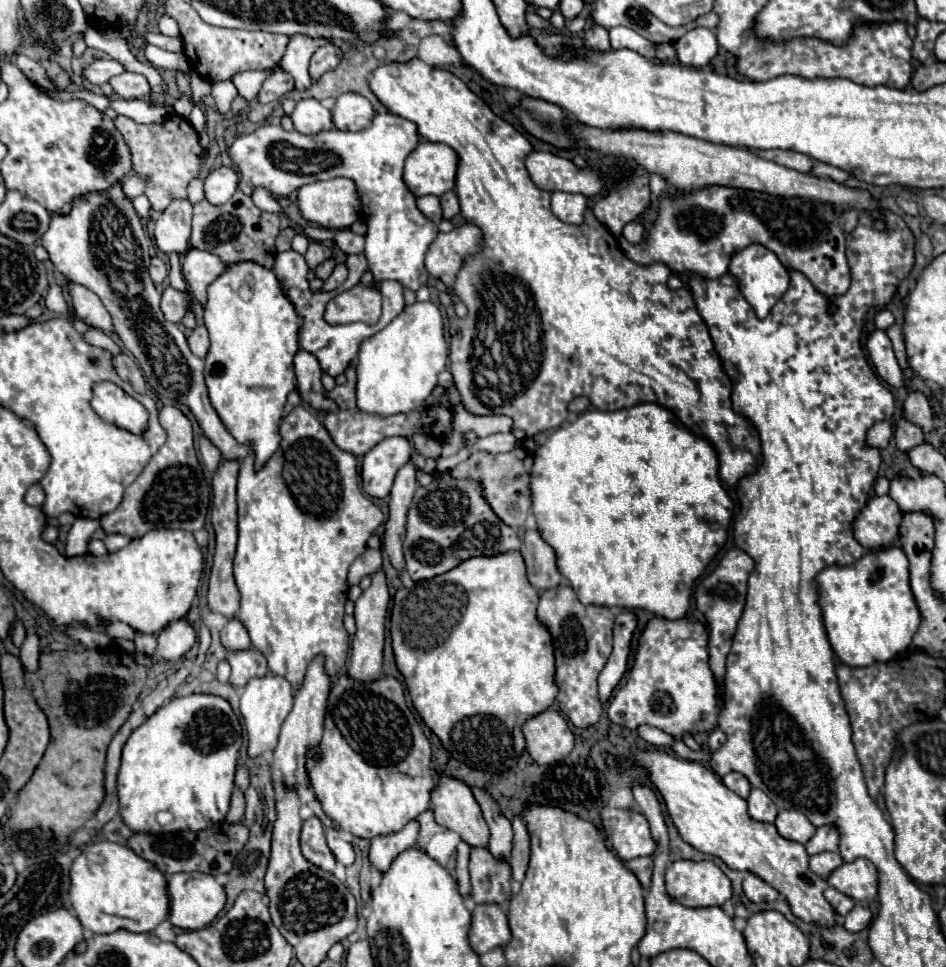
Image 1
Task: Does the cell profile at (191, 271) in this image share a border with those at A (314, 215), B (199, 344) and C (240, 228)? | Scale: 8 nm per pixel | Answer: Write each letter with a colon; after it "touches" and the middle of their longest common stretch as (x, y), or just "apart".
A: apart
B: apart
C: touches (209, 251)

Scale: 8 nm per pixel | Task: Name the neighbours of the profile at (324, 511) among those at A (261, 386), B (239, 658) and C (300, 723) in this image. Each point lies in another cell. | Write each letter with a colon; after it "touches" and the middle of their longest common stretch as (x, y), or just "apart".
A: touches (274, 451)
B: touches (263, 655)
C: touches (309, 664)

